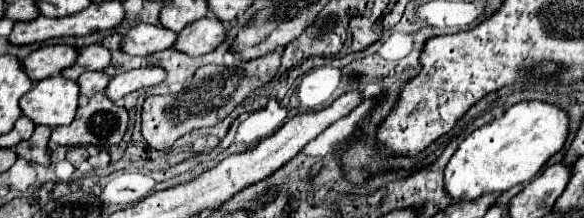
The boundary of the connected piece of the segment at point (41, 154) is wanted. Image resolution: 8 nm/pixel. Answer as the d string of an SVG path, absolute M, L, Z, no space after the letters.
M36 127L32 139L26 139L26 141L22 141L22 143L16 145L16 155L22 157L28 163L32 161L32 163L48 165L50 157L46 155L46 147L48 147L50 133L52 133L50 127Z

